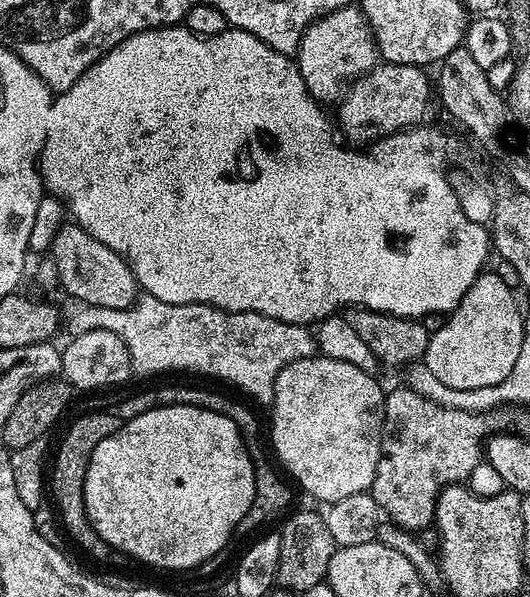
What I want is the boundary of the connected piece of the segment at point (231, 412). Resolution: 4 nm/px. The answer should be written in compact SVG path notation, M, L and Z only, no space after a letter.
M189 384L189 406L202 406L203 408L214 410L223 416L227 416L241 430L241 436L244 438L245 445L249 448L249 454L253 458L253 468L255 470L255 500L247 512L247 516L243 516L243 520L239 520L237 534L243 536L243 534L251 533L252 530L258 529L257 531L260 531L262 529L260 526L263 525L264 522L269 522L272 518L277 517L280 519L282 515L290 509L290 507L288 508L290 483L286 481L280 473L277 475L276 472L273 471L274 463L272 461L269 463L268 460L265 459L265 450L261 447L261 426L257 423L256 416L253 415L243 403L236 402L235 399L228 398L227 395L220 394L217 390L200 390L200 388L193 384Z

